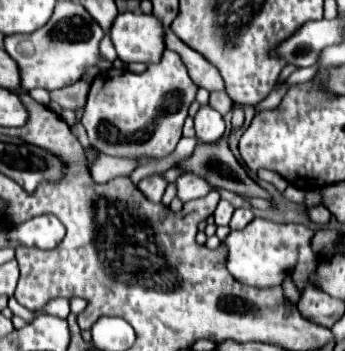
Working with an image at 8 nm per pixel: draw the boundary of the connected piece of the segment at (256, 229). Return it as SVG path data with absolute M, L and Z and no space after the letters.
M254 218L244 230L230 232L224 240L228 246L228 272L248 286L272 288L280 286L286 276L292 278L298 292L304 292L304 286L316 286L310 278L316 274L320 258L312 250L314 230L304 224L278 224L264 218Z

